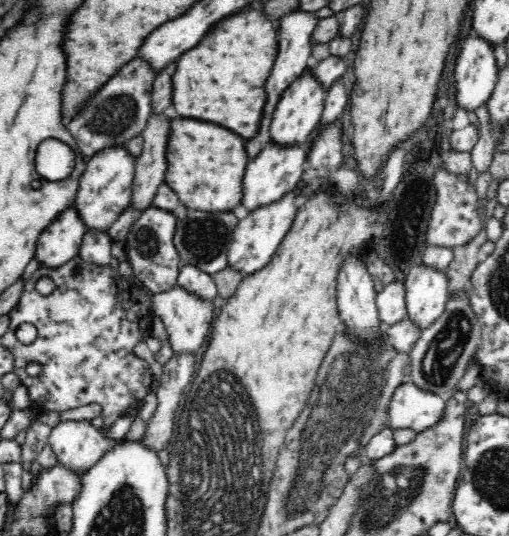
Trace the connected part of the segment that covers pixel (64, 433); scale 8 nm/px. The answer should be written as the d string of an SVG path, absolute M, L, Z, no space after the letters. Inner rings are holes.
M137 416L124 438L112 439L103 435L99 429L96 429L87 421L64 421L64 423L60 423L51 430L47 443L50 445L54 455L56 455L58 464L62 464L68 470L74 470L74 472L84 475L113 447L119 446L122 442L140 441L144 436L146 425L147 423Z

